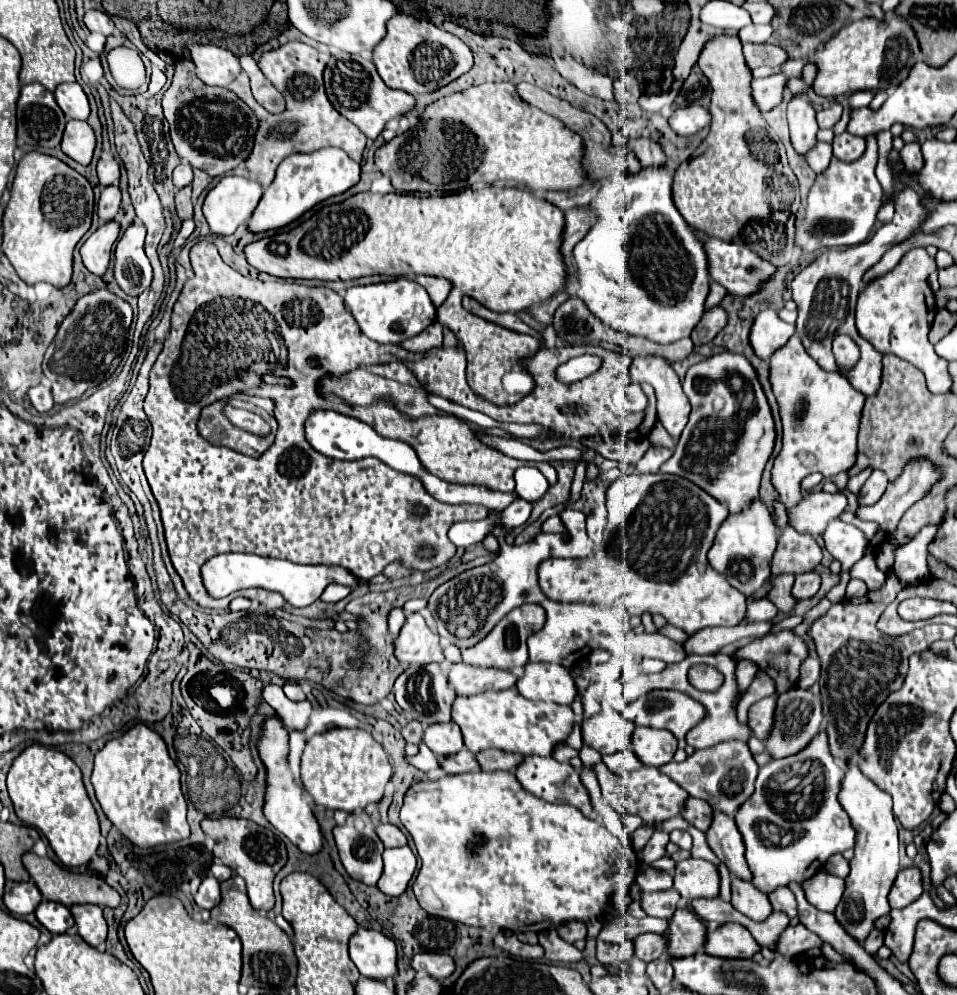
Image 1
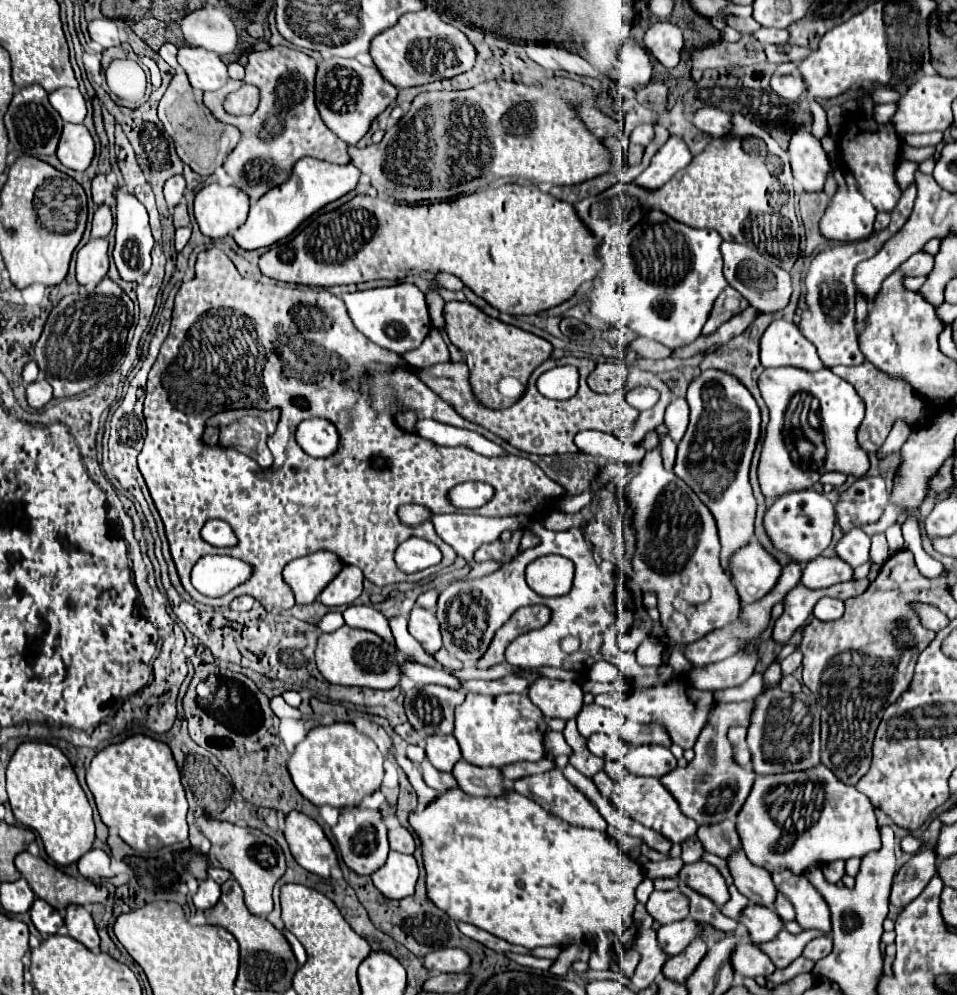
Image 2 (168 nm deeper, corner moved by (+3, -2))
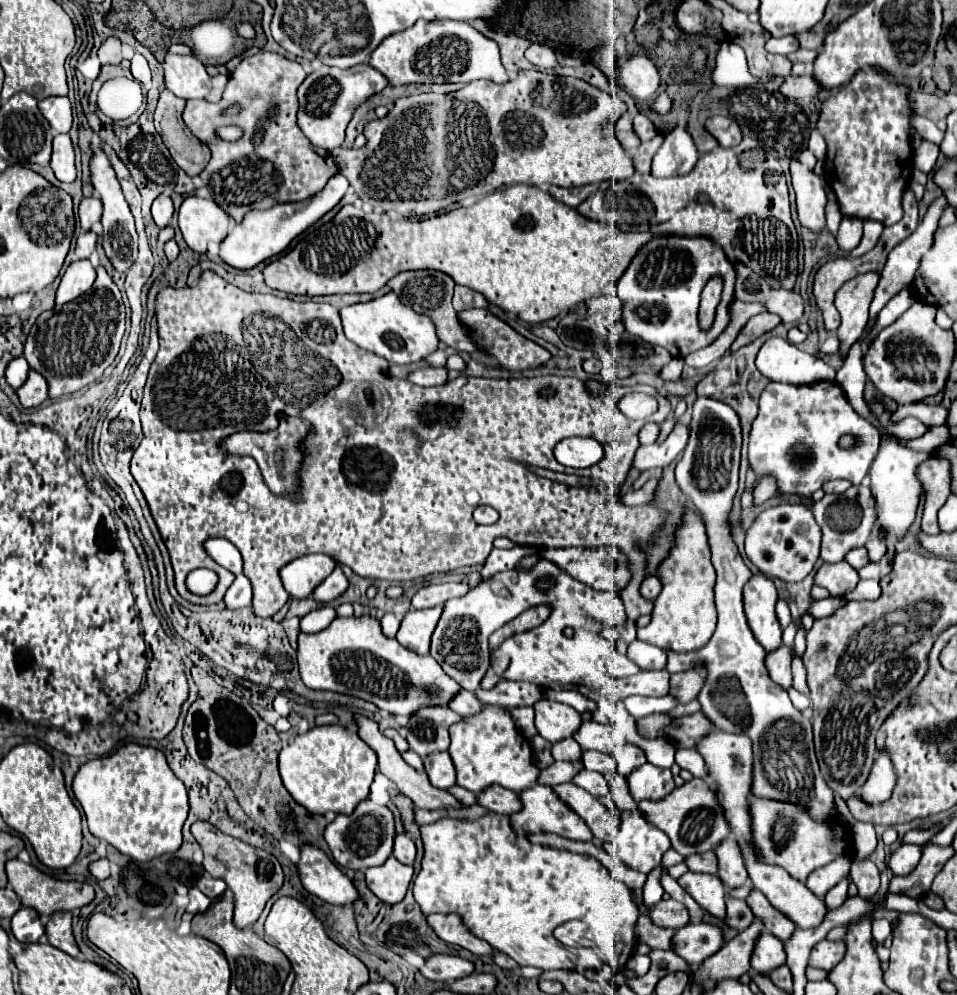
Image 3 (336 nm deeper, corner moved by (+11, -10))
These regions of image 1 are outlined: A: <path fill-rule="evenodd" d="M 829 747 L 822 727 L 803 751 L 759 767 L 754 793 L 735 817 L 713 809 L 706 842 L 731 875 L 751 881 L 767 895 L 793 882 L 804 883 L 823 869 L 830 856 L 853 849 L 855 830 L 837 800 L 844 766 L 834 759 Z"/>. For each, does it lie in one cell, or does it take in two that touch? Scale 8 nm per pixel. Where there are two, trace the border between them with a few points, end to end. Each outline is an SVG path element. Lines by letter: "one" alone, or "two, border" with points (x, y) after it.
A: two, border (735, 817), (735, 826), (744, 844), (744, 859), (751, 874), (751, 880)

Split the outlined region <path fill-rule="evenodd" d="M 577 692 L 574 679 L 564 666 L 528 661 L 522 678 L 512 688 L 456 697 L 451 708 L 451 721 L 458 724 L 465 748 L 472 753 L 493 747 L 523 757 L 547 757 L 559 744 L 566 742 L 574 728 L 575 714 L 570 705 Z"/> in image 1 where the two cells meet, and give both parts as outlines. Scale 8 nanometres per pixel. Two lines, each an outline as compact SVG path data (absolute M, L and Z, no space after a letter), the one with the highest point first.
M528 661L524 666L522 678L518 679L515 685L524 698L560 705L571 705L578 692L570 671L556 663L533 663Z
M515 686L506 690L487 690L468 697L456 697L451 708L451 721L456 722L462 731L465 748L475 753L482 749L496 748L505 752L528 757L551 756L559 744L564 744L574 728L575 716L570 705L560 705L524 698Z

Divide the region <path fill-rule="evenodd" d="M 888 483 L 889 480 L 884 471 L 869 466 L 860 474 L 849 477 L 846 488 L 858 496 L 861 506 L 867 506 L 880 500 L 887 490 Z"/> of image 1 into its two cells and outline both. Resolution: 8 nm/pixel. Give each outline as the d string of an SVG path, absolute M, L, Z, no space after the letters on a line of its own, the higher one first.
M872 467L866 468L860 472L860 474L856 474L856 476L849 477L848 483L846 484L846 488L849 489L853 494L858 495L860 492L860 488L864 486L864 482L868 480L870 474L872 474Z
M873 469L872 474L870 474L868 480L864 482L864 486L860 488L860 492L857 495L860 505L867 506L878 502L887 490L888 483L889 480L888 477L885 476L884 471Z

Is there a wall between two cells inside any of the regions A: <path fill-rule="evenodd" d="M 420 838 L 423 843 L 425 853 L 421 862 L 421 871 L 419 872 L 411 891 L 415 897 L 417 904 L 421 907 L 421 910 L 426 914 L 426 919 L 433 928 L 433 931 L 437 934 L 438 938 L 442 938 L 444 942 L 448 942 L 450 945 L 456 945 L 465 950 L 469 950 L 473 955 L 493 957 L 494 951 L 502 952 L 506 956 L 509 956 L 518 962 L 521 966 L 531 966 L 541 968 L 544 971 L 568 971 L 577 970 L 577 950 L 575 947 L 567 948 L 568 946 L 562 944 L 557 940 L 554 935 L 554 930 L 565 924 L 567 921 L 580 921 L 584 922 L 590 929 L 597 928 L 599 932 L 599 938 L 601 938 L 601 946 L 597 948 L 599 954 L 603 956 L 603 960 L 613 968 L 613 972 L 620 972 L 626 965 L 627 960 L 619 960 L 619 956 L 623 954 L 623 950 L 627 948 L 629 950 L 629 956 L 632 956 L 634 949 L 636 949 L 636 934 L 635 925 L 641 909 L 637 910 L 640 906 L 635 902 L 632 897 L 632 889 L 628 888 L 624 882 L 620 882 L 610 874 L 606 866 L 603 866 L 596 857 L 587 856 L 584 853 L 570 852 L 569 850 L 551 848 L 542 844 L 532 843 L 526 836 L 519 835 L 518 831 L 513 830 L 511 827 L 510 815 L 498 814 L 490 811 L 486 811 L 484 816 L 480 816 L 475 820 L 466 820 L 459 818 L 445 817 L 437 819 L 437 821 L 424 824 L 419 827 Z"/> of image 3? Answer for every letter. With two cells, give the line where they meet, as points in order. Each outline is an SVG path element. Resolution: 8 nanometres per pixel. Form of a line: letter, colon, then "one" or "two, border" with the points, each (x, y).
A: two, border (426, 916), (434, 912), (456, 913), (462, 923), (474, 935), (484, 939), (494, 950)

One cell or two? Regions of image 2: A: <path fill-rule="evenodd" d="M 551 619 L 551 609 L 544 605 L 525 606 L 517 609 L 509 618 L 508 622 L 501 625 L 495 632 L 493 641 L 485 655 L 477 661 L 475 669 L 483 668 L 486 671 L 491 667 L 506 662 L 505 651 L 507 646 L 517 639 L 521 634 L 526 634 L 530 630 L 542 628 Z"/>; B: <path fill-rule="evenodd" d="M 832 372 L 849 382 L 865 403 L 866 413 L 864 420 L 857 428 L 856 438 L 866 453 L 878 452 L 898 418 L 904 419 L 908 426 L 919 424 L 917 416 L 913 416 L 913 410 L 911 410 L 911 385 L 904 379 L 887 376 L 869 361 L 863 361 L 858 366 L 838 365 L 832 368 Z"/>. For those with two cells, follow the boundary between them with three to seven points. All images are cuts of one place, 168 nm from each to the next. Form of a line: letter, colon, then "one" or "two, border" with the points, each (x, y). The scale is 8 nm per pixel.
A: one
B: one

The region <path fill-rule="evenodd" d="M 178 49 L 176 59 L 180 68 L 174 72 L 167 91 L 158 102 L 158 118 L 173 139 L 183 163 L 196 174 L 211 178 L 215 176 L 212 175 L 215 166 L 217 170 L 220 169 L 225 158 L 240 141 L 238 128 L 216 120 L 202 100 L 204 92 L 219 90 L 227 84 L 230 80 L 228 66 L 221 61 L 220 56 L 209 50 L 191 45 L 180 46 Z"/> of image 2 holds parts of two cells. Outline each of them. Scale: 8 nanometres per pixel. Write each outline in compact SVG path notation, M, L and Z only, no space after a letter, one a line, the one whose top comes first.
M191 45L178 49L179 70L185 72L194 89L203 92L219 90L230 80L228 66L217 54Z
M175 71L170 82L167 91L158 102L158 118L169 137L173 139L177 154L183 163L196 174L211 178L215 176L212 175L215 166L217 170L220 169L225 158L239 143L239 130L232 125L219 122L212 116L203 103L204 92L191 86L185 72Z

